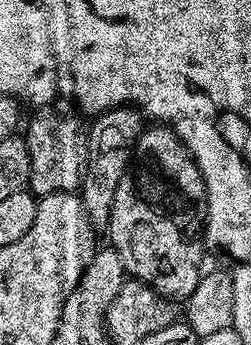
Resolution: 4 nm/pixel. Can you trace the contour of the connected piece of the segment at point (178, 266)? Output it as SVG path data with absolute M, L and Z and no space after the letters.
M155 123L144 128L135 141L131 164L127 166L125 175L121 175L121 183L117 183L109 222L109 245L117 251L124 274L128 278L144 281L153 291L176 303L190 297L201 276L199 264L203 261L203 249L205 250L206 219L205 183L191 152L183 146L181 138L166 125Z

